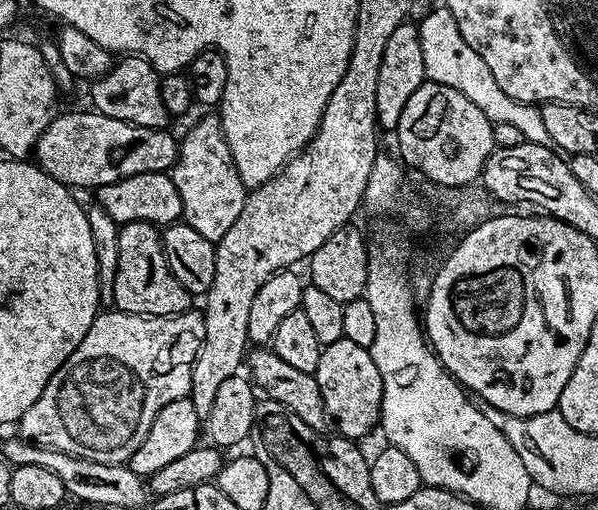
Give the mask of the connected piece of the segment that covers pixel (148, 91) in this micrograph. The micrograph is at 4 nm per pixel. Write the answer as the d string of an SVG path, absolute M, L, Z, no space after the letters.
M122 56L119 59L119 62L117 59L111 65L104 77L95 78L89 83L93 109L104 116L130 122L133 126L163 129L167 125L168 115L164 100L160 98L158 71L152 68L147 58L141 56Z

